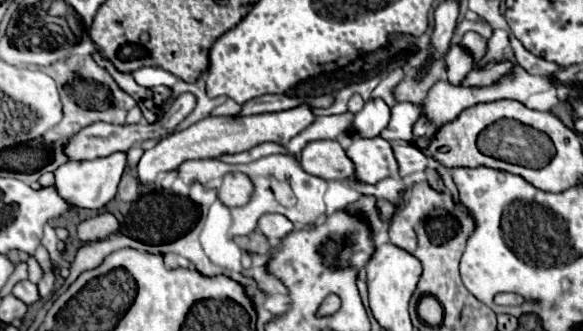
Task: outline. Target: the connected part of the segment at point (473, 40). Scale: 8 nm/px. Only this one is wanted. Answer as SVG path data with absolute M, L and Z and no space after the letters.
M469 31L469 33L463 35L461 45L465 45L477 59L481 59L485 55L485 41L477 33L473 33L473 31Z

